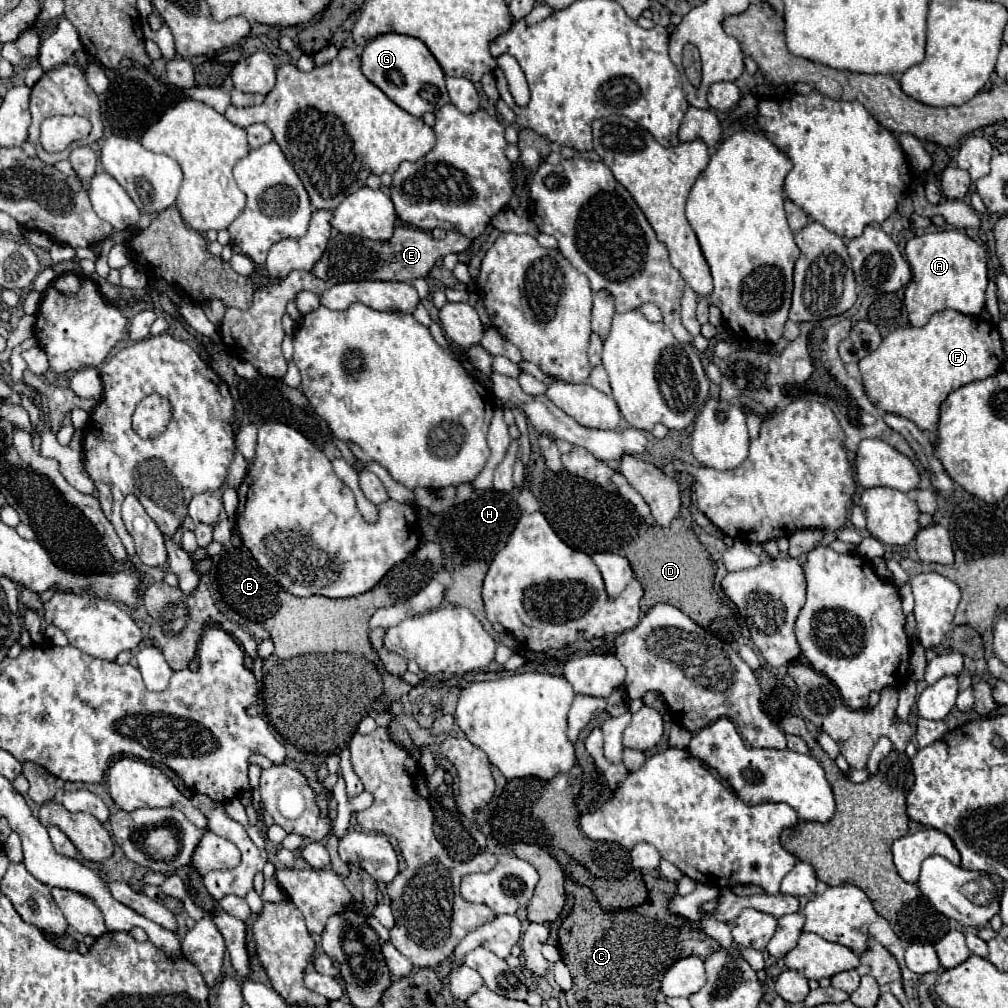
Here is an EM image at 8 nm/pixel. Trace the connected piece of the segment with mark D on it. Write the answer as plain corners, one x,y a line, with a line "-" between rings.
531,440
531,472
529,486
541,504
541,512
551,522
551,528
557,536
573,550
595,554
595,552
613,552
621,554
629,560
635,578
643,586
641,610
647,612
659,602
667,602
685,612
695,624
711,632
713,636
733,644
741,628
737,618
729,606
719,604
719,596
713,590
713,560
709,552
701,546
689,522
689,498
685,488
685,498
681,506
681,514
671,522
669,528
647,526
643,518
627,504
621,496
609,494
593,482
571,476
567,472
541,472
547,470
541,464
541,452
537,448
537,440

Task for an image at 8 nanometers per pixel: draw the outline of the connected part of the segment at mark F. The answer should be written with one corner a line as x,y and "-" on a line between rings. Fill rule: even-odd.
943,310
933,314
931,320
921,328
905,326
887,334
881,340
879,348
859,362
859,370
865,394
879,410
907,418
915,422
923,432
935,432
939,422
939,406
947,398
947,394
969,382
995,376
1003,366
1003,360
1005,354
1001,334
997,332
997,326
993,322
979,316
965,316
955,310

